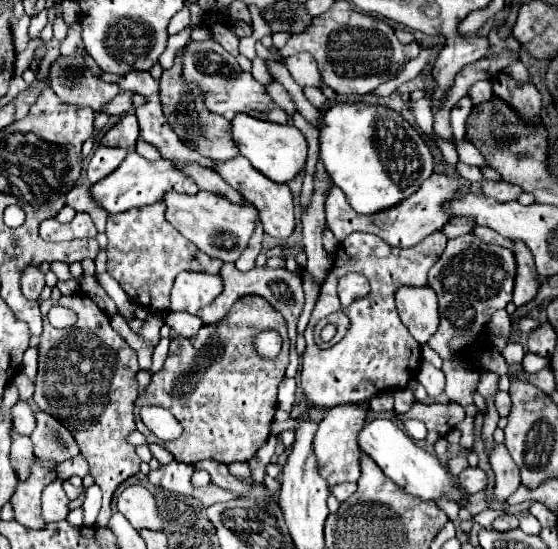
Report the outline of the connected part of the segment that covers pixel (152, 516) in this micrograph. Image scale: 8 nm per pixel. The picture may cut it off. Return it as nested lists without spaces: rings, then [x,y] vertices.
[[[128,486],[118,498],[118,512],[136,530],[162,530],[162,518],[158,518],[158,506],[154,496],[144,486]]]

